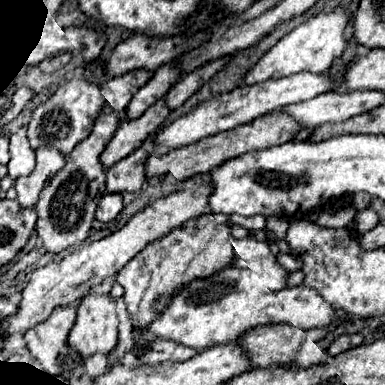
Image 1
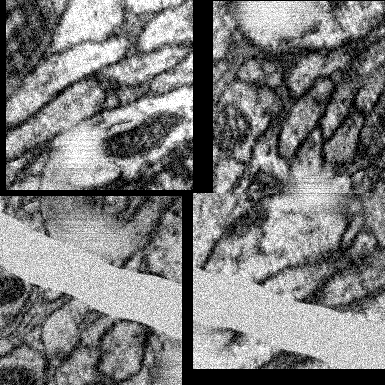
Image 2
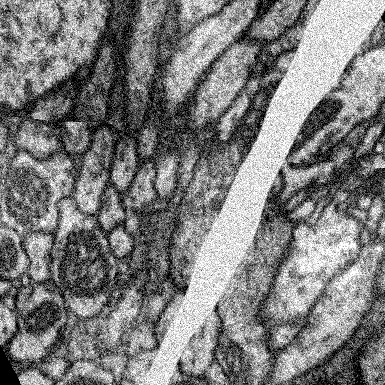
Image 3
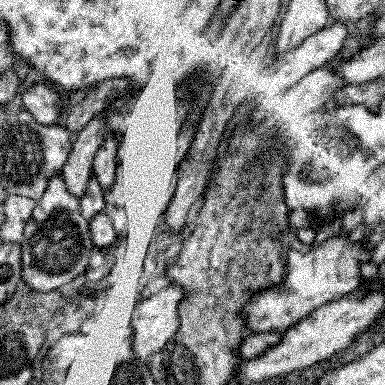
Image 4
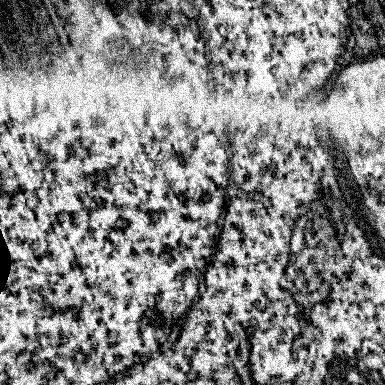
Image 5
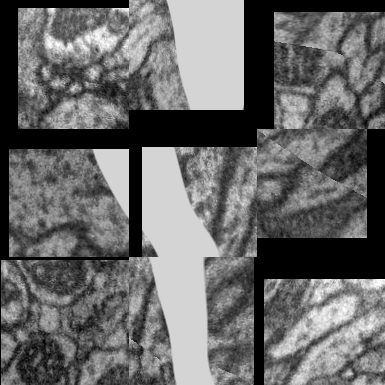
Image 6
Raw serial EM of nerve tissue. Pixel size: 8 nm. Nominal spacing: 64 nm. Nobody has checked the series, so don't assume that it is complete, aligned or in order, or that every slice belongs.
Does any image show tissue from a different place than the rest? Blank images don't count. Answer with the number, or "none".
5

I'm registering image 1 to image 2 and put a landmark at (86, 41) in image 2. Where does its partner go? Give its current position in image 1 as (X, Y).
(305, 68)

